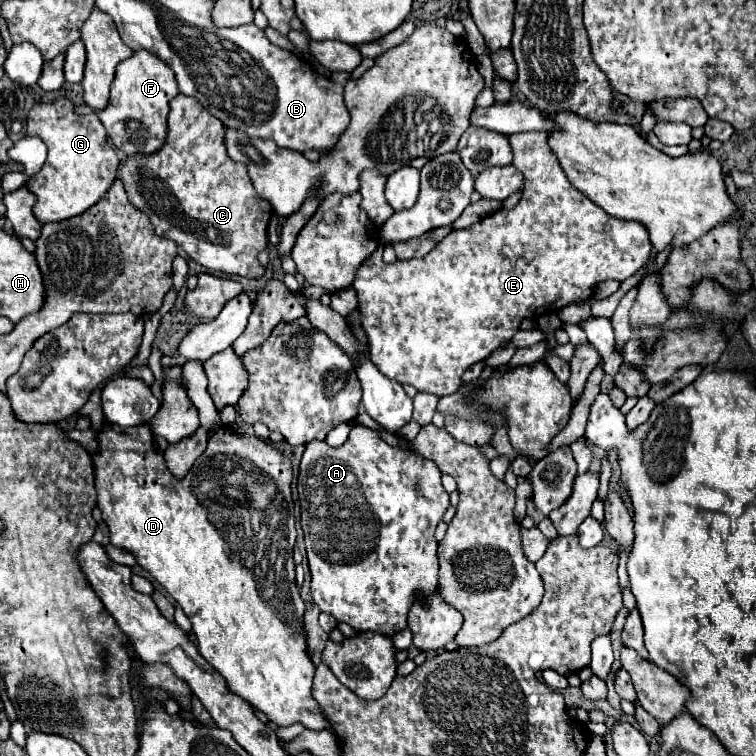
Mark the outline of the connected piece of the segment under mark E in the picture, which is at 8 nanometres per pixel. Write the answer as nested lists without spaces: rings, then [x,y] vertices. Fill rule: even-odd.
[[[519,132],[519,134],[509,136],[509,142],[511,142],[511,148],[513,148],[513,166],[517,170],[521,170],[521,174],[525,176],[523,198],[519,200],[519,204],[513,210],[499,210],[499,212],[489,214],[483,220],[471,224],[469,228],[451,232],[445,240],[441,240],[437,244],[437,248],[433,248],[423,258],[413,258],[413,260],[405,260],[405,262],[397,260],[393,264],[385,264],[381,260],[383,246],[379,246],[377,252],[373,252],[373,256],[369,256],[361,264],[361,268],[357,270],[353,288],[357,292],[357,310],[361,314],[361,326],[363,326],[363,332],[367,336],[367,342],[369,342],[373,364],[389,380],[395,380],[399,384],[411,384],[419,392],[431,392],[431,394],[437,394],[437,396],[453,394],[461,386],[461,372],[465,372],[465,368],[469,368],[475,362],[483,362],[493,350],[507,344],[513,338],[513,334],[519,330],[519,324],[521,324],[523,318],[541,316],[545,312],[557,312],[571,302],[585,302],[593,296],[597,282],[601,282],[605,278],[617,278],[619,282],[623,282],[629,276],[633,276],[647,262],[647,258],[651,254],[651,242],[649,242],[649,234],[645,232],[645,226],[641,226],[637,222],[627,222],[627,220],[613,218],[605,210],[601,210],[597,204],[593,204],[585,194],[581,194],[567,180],[565,172],[561,170],[561,164],[557,162],[557,156],[553,154],[553,150],[547,144],[547,132]]]

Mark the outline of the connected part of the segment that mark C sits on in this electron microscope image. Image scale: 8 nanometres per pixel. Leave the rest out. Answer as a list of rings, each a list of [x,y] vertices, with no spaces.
[[[175,96],[171,100],[169,112],[169,130],[165,144],[149,154],[135,154],[119,162],[117,178],[123,182],[129,202],[147,214],[155,234],[177,242],[177,246],[193,258],[197,264],[209,270],[221,270],[227,274],[241,274],[245,278],[259,278],[265,274],[265,268],[259,264],[257,254],[267,246],[267,224],[271,218],[269,202],[261,200],[251,184],[245,164],[233,162],[225,148],[225,126],[221,120],[205,112],[197,100],[191,96]]]

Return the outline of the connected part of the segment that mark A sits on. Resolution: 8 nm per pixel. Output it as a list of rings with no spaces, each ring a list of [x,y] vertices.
[[[355,424],[351,428],[349,440],[339,448],[329,448],[325,442],[309,442],[305,446],[305,454],[301,458],[301,474],[299,474],[299,502],[301,502],[301,526],[305,532],[305,546],[307,546],[307,560],[311,570],[311,596],[313,602],[321,608],[321,612],[331,614],[337,622],[349,624],[357,632],[379,632],[383,636],[393,636],[407,628],[407,612],[413,606],[415,598],[419,594],[433,594],[437,590],[437,540],[435,540],[435,528],[441,522],[445,510],[449,508],[449,494],[445,492],[441,484],[441,472],[435,462],[417,456],[413,452],[401,450],[399,446],[389,446],[381,440],[379,432]]]

